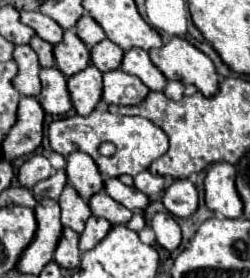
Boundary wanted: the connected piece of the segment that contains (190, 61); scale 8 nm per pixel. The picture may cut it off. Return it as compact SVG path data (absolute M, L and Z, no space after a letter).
M174 36L162 48L150 50L150 58L168 80L194 84L206 98L218 94L220 80L214 62L184 38Z

